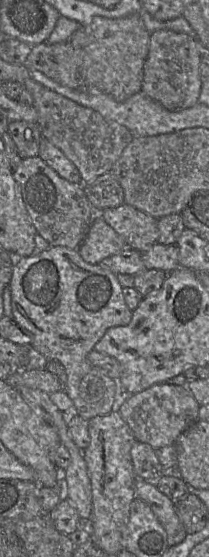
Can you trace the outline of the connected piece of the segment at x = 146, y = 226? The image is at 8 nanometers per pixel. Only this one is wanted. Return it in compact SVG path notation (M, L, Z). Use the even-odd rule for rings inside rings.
M126 203L98 214L131 249L144 252L158 241L158 219Z

